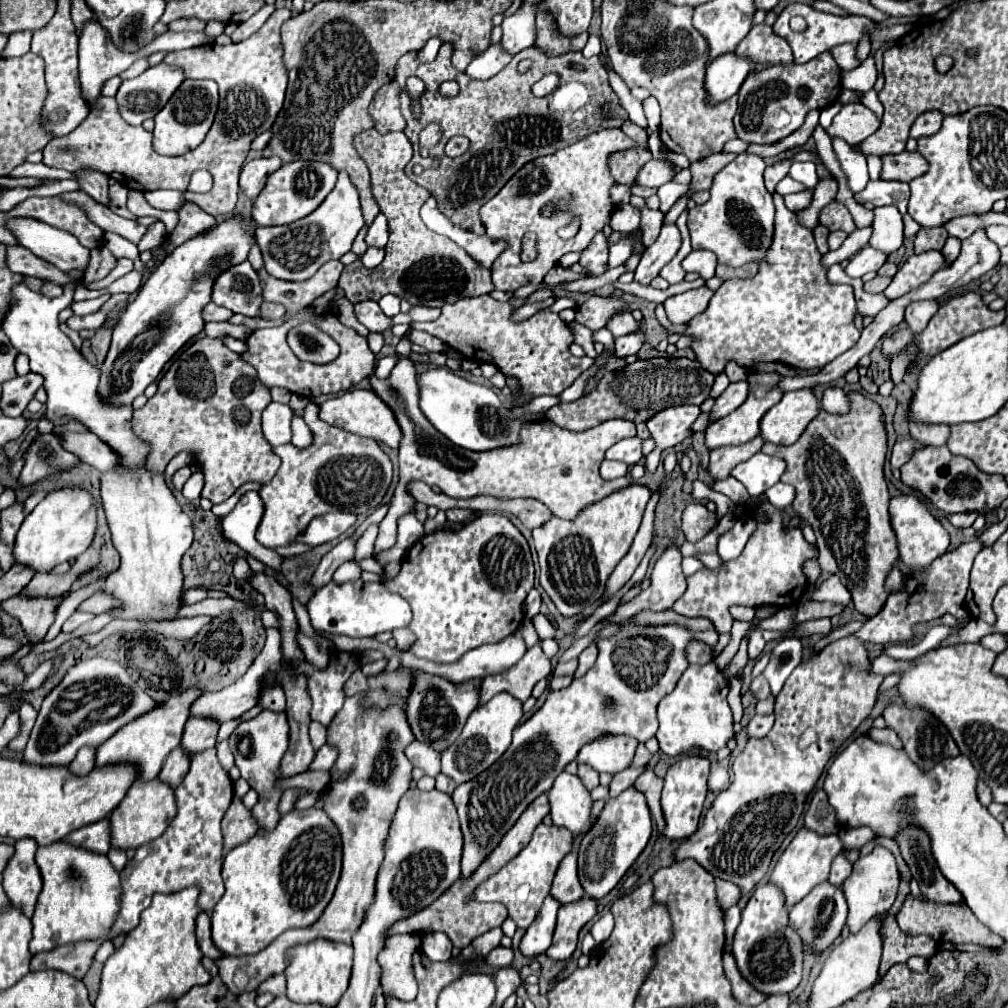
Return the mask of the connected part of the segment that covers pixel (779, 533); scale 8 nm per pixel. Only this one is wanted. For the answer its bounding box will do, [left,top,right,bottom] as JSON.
[674,503,818,633]

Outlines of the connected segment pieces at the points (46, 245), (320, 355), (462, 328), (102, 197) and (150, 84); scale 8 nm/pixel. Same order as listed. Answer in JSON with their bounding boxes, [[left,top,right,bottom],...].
[[6,217,90,271],[288,323,338,363],[412,295,594,405],[74,171,108,205],[116,63,182,125]]

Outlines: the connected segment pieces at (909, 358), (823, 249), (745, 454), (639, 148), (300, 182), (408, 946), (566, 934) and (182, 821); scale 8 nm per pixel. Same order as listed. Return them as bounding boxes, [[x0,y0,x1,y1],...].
[[890,344,917,385],[813,224,829,255],[708,437,764,481],[610,119,652,185],[252,161,336,225],[378,935,420,1001],[546,895,598,961],[104,749,232,939]]

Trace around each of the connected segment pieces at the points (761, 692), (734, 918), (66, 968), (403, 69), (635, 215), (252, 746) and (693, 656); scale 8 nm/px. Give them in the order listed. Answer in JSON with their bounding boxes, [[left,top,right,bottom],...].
[[750,675,772,701],[724,905,740,953],[30,939,104,979],[394,45,628,235],[610,205,640,231],[228,711,288,831],[686,641,712,665]]

